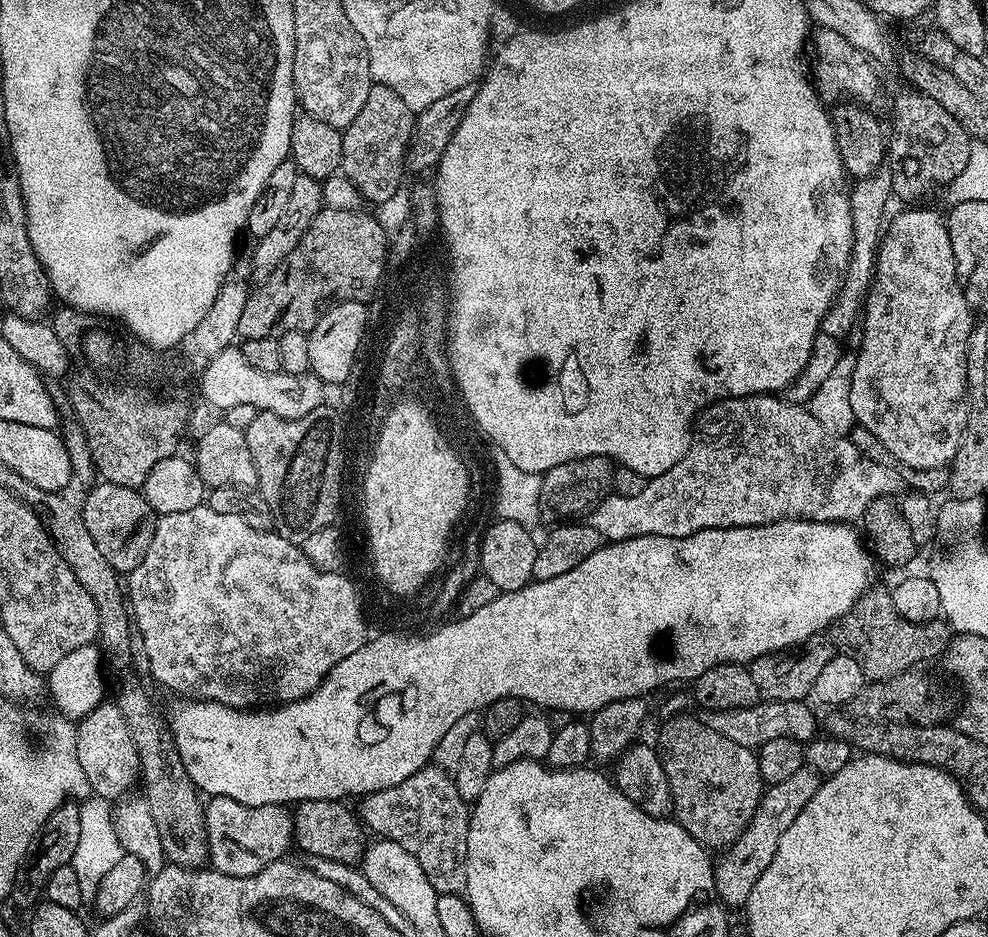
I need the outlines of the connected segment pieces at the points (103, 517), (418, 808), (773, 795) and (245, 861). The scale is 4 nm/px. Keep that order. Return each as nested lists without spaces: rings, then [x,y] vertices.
[[[96,482],[82,503],[86,530],[90,530],[90,538],[94,538],[94,546],[110,562],[117,574],[130,574],[146,558],[146,550],[150,550],[150,538],[154,538],[157,517],[146,502],[143,491]]]
[[[425,766],[418,770],[406,782],[402,782],[393,788],[387,788],[381,792],[371,792],[369,796],[359,801],[358,816],[369,829],[376,831],[377,837],[398,842],[398,846],[410,850],[422,870],[426,870],[426,878],[430,878],[430,886],[434,886],[437,894],[463,893],[466,886],[466,834],[468,833],[468,818],[470,804],[458,794],[458,786],[451,775],[448,776],[443,767]]]
[[[803,767],[798,774],[786,778],[786,782],[778,782],[771,785],[760,798],[758,810],[754,810],[754,818],[750,818],[748,829],[740,835],[730,847],[723,849],[721,860],[715,861],[716,870],[716,896],[719,903],[729,909],[743,909],[750,898],[750,890],[754,890],[754,882],[770,866],[774,859],[774,853],[778,851],[778,842],[782,842],[782,834],[790,830],[794,818],[802,814],[806,802],[818,794],[822,777],[810,767]]]
[[[214,796],[207,801],[204,817],[208,835],[208,859],[211,867],[222,874],[231,876],[258,874],[258,870],[270,866],[274,861],[285,859],[289,855],[288,847],[291,849],[294,844],[292,812],[283,804],[242,806],[242,802],[234,802],[234,798]]]

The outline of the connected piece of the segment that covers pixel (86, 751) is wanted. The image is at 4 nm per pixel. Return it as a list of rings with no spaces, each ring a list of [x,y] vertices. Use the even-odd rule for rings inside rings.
[[[114,702],[98,705],[75,725],[74,735],[78,762],[82,766],[82,774],[86,774],[89,789],[111,802],[127,797],[132,783],[135,780],[137,783],[140,776],[140,759],[134,738],[130,738],[130,730],[126,727],[126,718],[122,718],[122,710],[118,710]]]

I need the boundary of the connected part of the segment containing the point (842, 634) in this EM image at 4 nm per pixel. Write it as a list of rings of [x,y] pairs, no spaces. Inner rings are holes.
[[[873,586],[862,594],[862,598],[858,598],[858,602],[854,602],[842,619],[832,625],[830,635],[833,636],[831,639],[835,647],[843,655],[854,658],[854,662],[862,666],[869,681],[887,682],[890,677],[899,676],[901,672],[911,672],[917,666],[924,666],[920,664],[927,660],[939,661],[954,633],[940,618],[925,624],[906,622],[894,610],[889,589]]]

